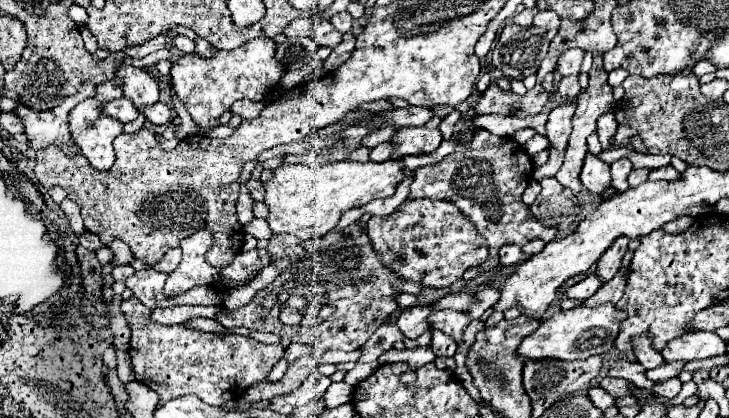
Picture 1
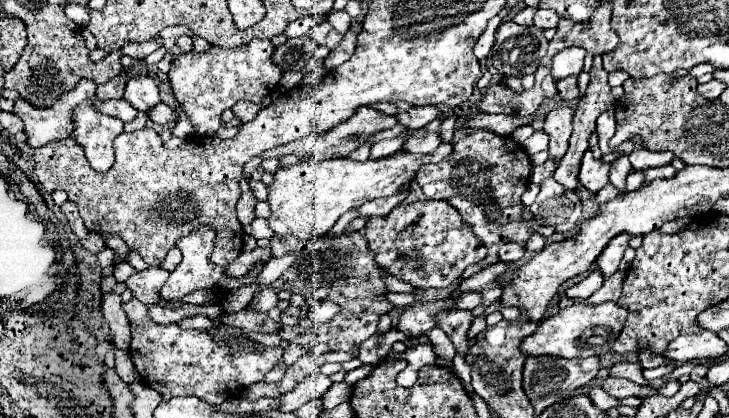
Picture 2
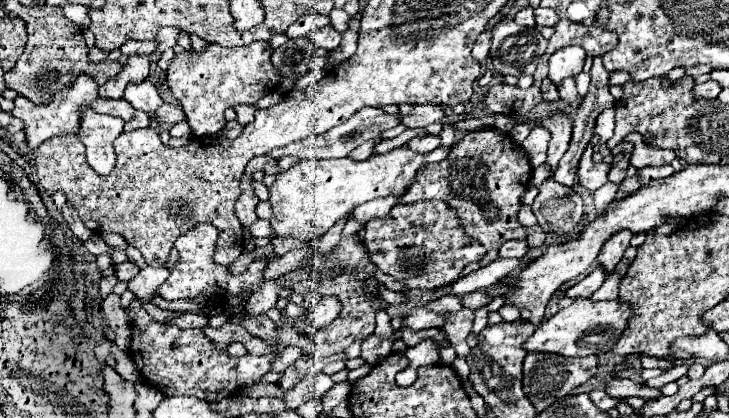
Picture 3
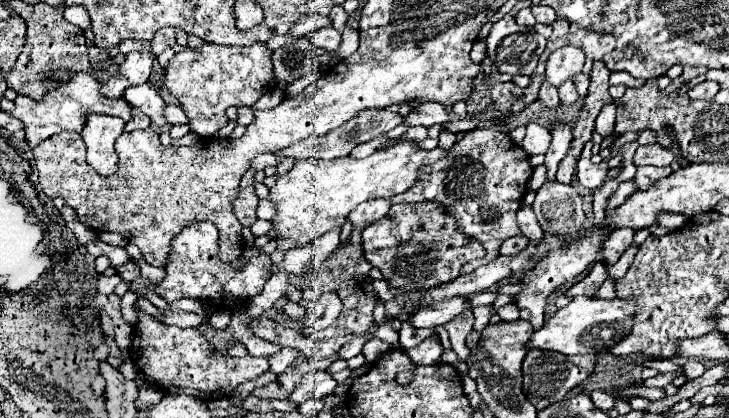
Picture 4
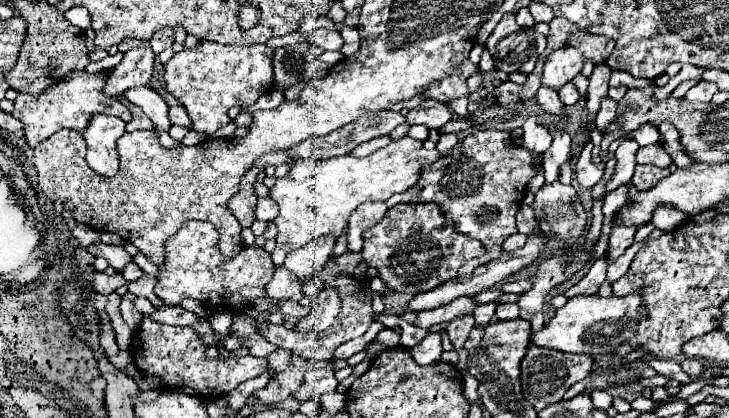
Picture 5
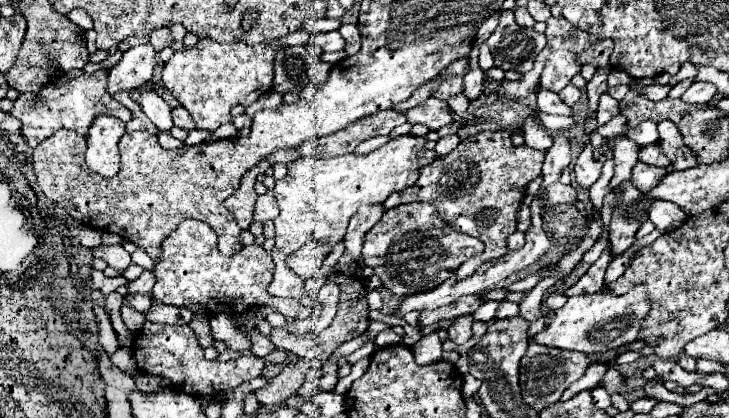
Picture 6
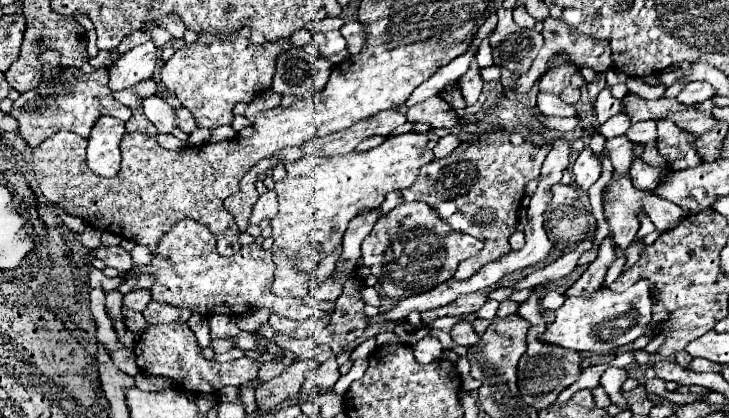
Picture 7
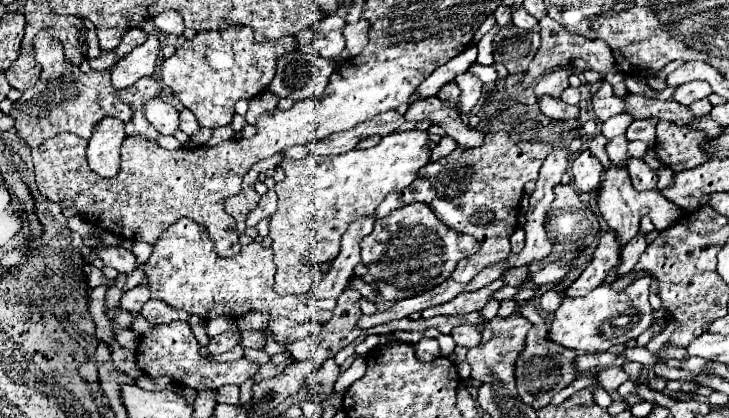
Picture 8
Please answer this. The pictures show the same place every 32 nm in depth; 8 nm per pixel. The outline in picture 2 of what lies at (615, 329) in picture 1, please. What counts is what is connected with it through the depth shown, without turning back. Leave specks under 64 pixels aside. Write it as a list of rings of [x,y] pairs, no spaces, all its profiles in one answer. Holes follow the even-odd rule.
[[[576,300],[572,306],[560,310],[558,314],[550,316],[548,320],[542,320],[532,336],[528,336],[522,342],[522,352],[540,356],[562,356],[562,358],[588,358],[588,356],[600,356],[610,352],[612,344],[620,336],[624,322],[628,316],[628,308],[618,306],[616,302],[602,302],[602,304],[588,304],[584,300]]]

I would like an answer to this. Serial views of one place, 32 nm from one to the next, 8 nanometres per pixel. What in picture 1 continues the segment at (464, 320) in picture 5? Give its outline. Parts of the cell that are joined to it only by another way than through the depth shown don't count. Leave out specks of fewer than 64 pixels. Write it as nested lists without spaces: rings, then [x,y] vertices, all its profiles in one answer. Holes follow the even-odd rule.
[[[456,310],[432,312],[428,320],[432,322],[432,328],[438,328],[444,334],[448,334],[458,346],[462,344],[462,334],[470,324],[470,316],[466,312],[456,312]]]

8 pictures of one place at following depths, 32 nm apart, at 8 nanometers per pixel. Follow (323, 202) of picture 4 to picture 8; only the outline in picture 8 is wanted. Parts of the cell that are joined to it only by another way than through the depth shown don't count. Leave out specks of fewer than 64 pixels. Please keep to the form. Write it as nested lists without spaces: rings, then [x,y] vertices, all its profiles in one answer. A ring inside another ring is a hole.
[[[412,128],[406,132],[394,132],[394,134],[382,136],[382,140],[376,146],[366,150],[354,148],[352,152],[346,152],[340,156],[308,156],[304,160],[286,158],[280,164],[286,178],[278,182],[274,188],[278,194],[278,210],[270,218],[270,234],[268,234],[272,238],[274,264],[278,268],[274,290],[278,294],[308,292],[318,280],[314,276],[316,268],[332,262],[338,256],[340,238],[348,230],[348,226],[362,216],[372,216],[378,204],[386,198],[386,194],[394,190],[404,190],[414,182],[414,178],[418,176],[418,170],[430,158],[428,144],[430,144],[428,130]]]

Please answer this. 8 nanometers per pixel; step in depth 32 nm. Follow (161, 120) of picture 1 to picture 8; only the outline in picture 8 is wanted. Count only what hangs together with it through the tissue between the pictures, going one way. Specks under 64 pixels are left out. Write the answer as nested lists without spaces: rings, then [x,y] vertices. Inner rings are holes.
[[[186,108],[180,112],[180,130],[186,132],[188,136],[198,134],[198,130],[200,130],[196,116],[194,116],[190,110],[186,110]]]

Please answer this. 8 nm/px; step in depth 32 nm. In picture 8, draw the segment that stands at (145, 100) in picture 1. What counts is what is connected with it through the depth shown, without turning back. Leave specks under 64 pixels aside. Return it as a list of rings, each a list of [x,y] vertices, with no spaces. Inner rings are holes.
[[[154,98],[154,100],[146,102],[146,118],[164,136],[174,134],[178,130],[178,124],[180,124],[178,110],[174,106],[162,102],[160,98]]]

